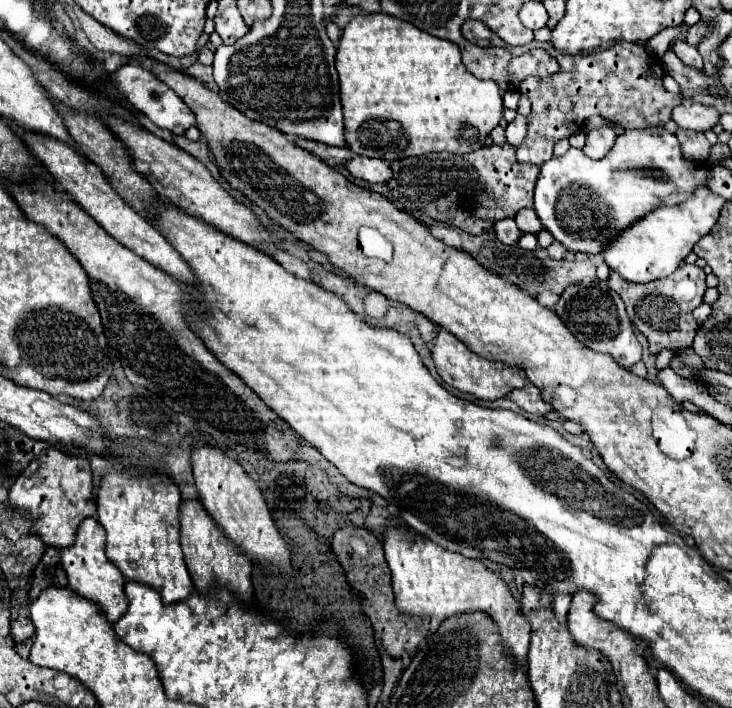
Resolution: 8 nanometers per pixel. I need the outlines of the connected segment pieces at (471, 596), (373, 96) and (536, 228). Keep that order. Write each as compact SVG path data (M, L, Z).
M404 530L384 532L384 554L392 570L392 590L396 608L406 616L452 618L462 612L486 612L498 626L502 646L518 664L526 664L530 648L530 624L520 612L520 604L510 594L506 582L484 568L482 562L450 552L424 536L410 536Z
M354 16L342 32L336 52L336 70L340 76L340 100L344 108L348 148L360 156L394 162L428 152L470 154L484 146L486 136L498 126L504 112L498 84L494 80L480 80L466 70L462 64L462 50L454 42L430 36L392 16Z
M528 208L520 210L520 212L514 216L514 220L516 220L516 224L518 224L518 228L520 228L522 232L538 234L538 232L542 230L542 222L540 222L540 218L536 216L534 210L528 210Z

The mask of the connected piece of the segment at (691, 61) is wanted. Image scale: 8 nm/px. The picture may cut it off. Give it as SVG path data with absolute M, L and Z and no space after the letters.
M674 42L672 46L672 52L690 68L694 70L702 70L704 68L704 62L702 62L702 56L698 54L698 50L694 46L688 46L686 42Z

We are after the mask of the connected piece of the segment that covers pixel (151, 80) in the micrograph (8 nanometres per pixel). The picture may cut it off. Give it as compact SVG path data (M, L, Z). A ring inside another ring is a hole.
M130 62L126 66L122 66L120 70L116 70L112 74L112 82L116 84L116 88L140 110L144 112L156 126L160 128L168 128L172 134L184 134L194 122L196 116L192 114L192 110L184 104L184 100L170 90L154 72L146 70L144 66L140 66L138 62Z

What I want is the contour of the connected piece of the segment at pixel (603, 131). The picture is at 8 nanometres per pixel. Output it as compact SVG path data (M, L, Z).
M598 128L598 130L590 130L586 134L586 144L584 144L584 154L588 158L594 160L602 160L604 156L608 156L610 148L615 144L616 133L612 128Z

